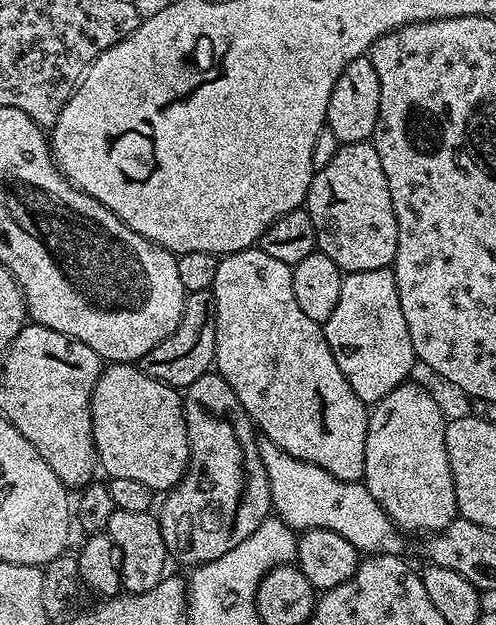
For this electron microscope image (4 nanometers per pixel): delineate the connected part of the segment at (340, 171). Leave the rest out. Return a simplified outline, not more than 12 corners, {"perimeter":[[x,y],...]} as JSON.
{"perimeter":[[371,141],[340,144],[307,192],[318,252],[388,268],[397,215]]}

